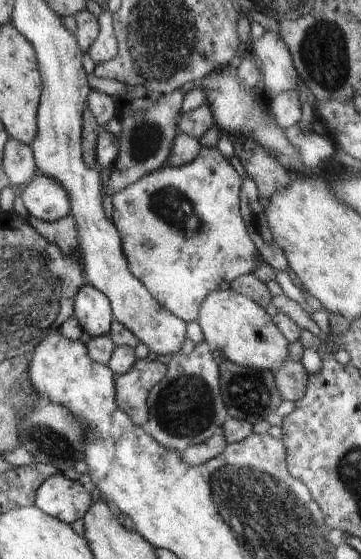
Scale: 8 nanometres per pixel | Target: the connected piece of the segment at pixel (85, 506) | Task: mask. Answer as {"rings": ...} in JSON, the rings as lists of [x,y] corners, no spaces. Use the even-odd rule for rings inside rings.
{"rings":[[[63,473],[46,479],[35,496],[35,505],[43,513],[66,524],[83,519],[92,503],[87,487],[78,480],[66,479]]]}

